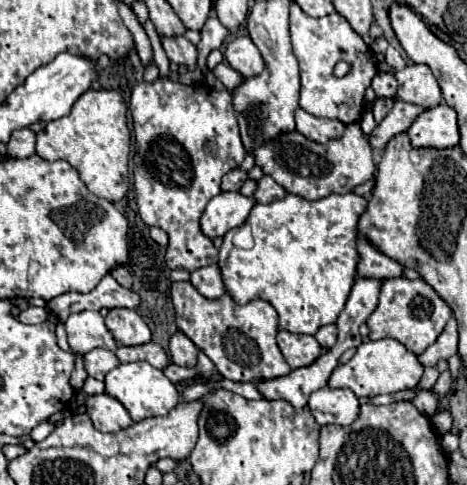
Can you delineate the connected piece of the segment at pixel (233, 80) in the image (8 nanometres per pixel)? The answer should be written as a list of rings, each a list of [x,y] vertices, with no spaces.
[[[221,62],[221,64],[217,64],[215,68],[213,68],[213,74],[229,88],[229,90],[233,90],[237,84],[241,84],[241,80],[243,80],[243,76],[239,76],[239,72],[235,72],[227,62]]]

